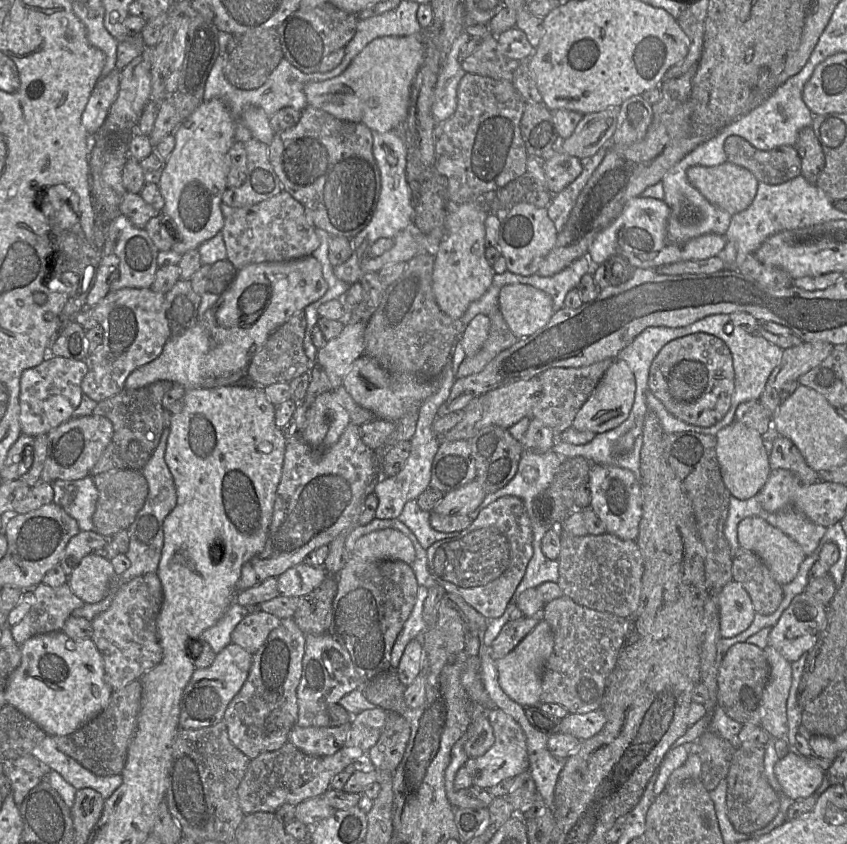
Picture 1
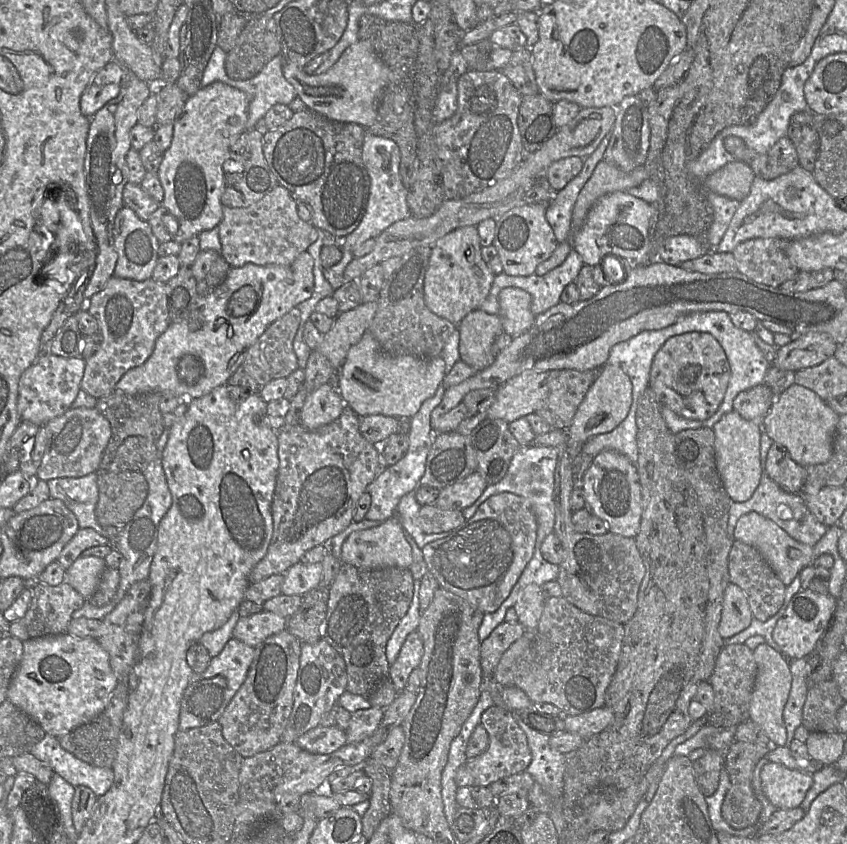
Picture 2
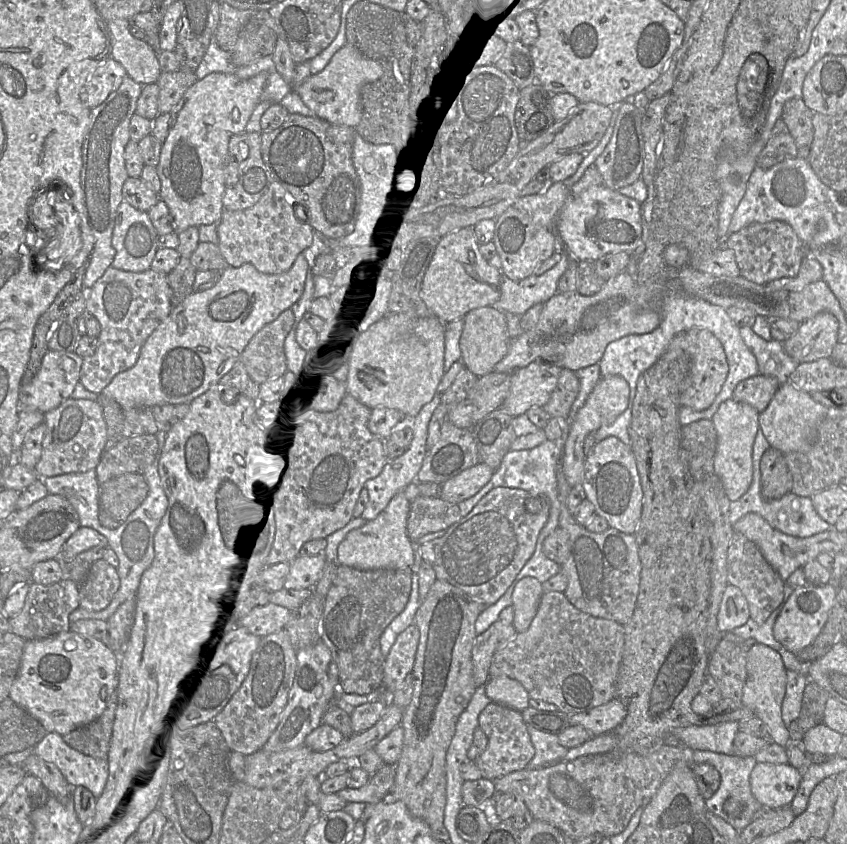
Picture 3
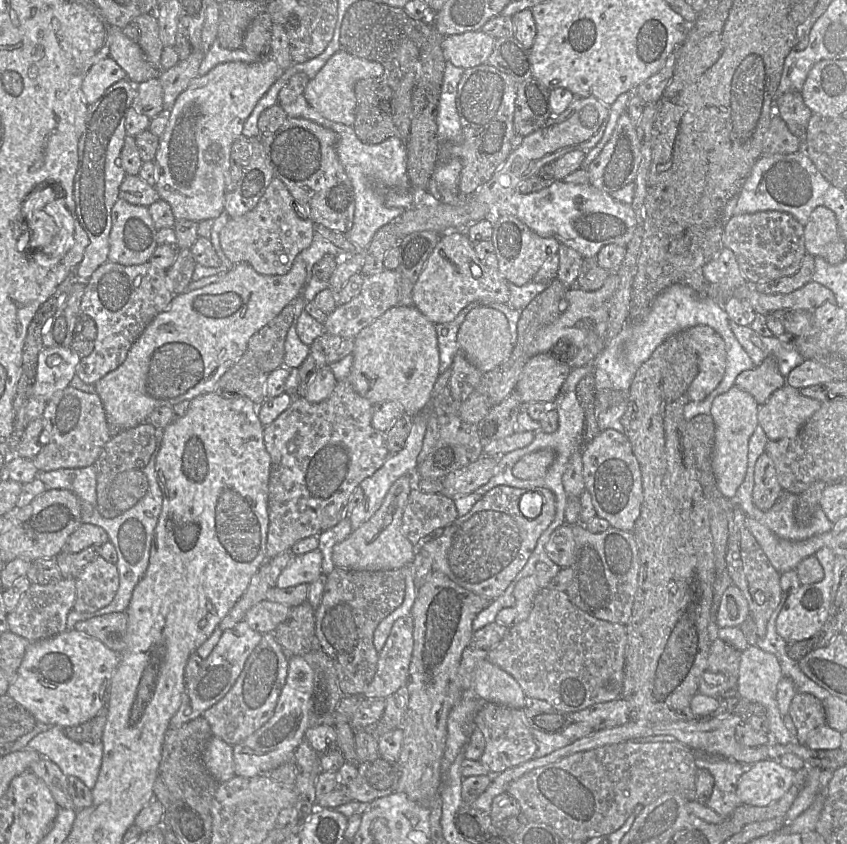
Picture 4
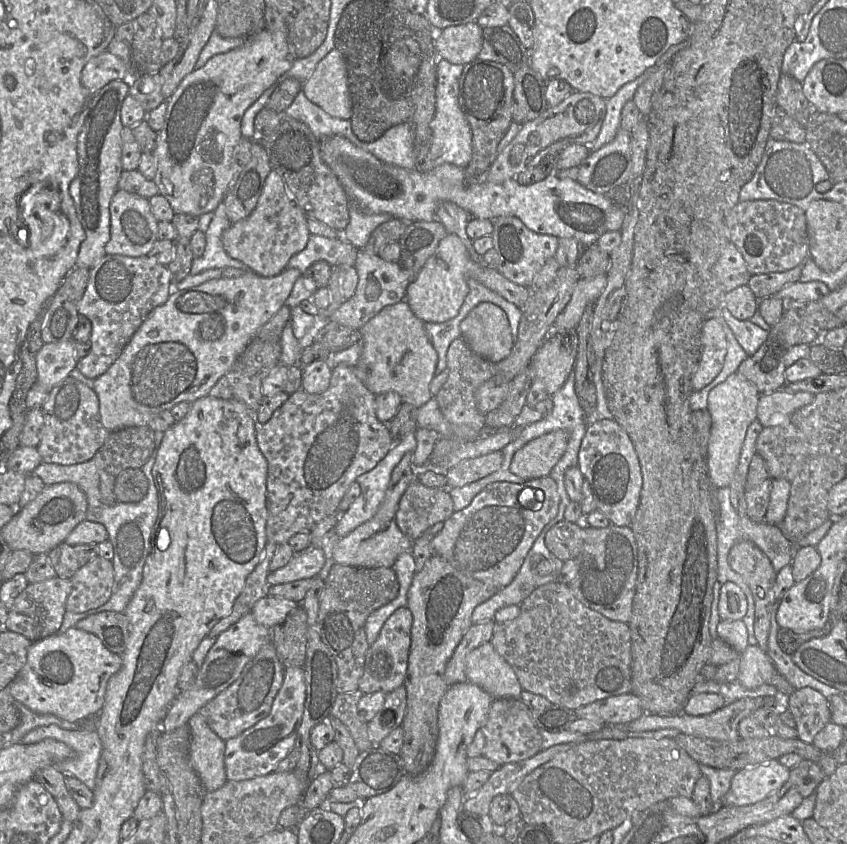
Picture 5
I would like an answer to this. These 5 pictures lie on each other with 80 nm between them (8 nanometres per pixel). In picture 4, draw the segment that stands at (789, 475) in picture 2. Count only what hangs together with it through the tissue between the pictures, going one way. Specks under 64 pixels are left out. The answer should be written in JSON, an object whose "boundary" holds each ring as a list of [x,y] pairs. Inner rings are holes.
{"boundary":[[[767,453],[759,456],[755,464],[753,503],[760,510],[770,510],[783,493],[773,460]]]}

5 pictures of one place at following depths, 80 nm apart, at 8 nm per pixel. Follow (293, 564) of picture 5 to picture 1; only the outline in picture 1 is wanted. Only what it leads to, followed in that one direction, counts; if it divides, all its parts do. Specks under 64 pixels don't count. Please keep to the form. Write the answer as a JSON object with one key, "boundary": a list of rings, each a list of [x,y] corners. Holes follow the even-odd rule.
{"boundary":[[[300,563],[277,577],[282,596],[303,597],[312,592],[327,576],[323,566]]]}

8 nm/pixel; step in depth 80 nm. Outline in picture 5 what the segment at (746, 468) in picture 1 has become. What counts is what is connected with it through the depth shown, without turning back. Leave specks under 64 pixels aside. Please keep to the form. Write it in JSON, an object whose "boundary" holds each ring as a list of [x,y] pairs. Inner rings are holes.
{"boundary":[[[738,372],[731,374],[708,394],[707,411],[711,416],[711,432],[706,464],[711,483],[716,488],[729,487],[733,480],[747,429],[757,419],[760,396],[757,387]]]}

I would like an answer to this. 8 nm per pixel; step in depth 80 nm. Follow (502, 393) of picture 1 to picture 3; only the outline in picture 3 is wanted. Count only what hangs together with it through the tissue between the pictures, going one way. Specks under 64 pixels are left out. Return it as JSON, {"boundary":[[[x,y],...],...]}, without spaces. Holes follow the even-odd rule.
{"boundary":[[[534,361],[512,373],[509,395],[501,408],[510,416],[525,414],[532,407],[543,407],[550,400],[563,368]]]}

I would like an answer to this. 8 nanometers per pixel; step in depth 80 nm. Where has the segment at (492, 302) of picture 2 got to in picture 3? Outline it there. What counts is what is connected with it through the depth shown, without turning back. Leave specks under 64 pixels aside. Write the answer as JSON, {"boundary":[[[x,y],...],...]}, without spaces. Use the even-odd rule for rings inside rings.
{"boundary":[[[567,253],[549,271],[543,275],[531,275],[520,281],[513,281],[502,274],[501,295],[491,307],[522,316],[536,304],[544,304],[558,292],[560,277],[568,268],[571,259]]]}

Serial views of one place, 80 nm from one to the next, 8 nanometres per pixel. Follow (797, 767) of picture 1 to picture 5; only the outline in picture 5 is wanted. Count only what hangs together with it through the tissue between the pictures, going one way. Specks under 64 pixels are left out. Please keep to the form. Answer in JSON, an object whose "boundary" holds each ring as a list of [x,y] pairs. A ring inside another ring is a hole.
{"boundary":[[[778,759],[738,770],[722,799],[722,806],[743,806],[759,802],[781,788],[789,775],[790,769]]]}

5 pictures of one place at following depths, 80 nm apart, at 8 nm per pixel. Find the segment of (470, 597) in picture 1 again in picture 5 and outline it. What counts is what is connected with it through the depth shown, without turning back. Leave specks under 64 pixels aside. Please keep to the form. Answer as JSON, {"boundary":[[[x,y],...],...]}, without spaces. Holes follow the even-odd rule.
{"boundary":[[[549,475],[521,484],[494,482],[480,491],[467,507],[455,511],[443,522],[442,530],[431,539],[432,553],[466,576],[502,589],[512,582],[543,528],[556,517],[559,504],[557,485]]]}

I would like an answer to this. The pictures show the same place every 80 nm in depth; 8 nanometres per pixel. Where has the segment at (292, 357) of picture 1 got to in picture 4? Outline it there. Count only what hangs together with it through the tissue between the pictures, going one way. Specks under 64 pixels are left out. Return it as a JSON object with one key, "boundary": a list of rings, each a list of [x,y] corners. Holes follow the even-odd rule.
{"boundary":[[[288,304],[268,324],[249,340],[248,351],[256,360],[258,367],[266,374],[283,366],[285,340],[294,321],[294,306]]]}

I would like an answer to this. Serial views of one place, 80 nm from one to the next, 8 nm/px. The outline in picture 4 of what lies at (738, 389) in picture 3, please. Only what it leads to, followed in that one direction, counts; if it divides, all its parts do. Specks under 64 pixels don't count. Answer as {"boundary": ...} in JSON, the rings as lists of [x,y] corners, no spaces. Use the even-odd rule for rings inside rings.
{"boundary":[[[769,356],[758,367],[741,372],[735,381],[736,387],[754,397],[758,405],[786,384],[786,378],[778,369],[777,360]]]}

